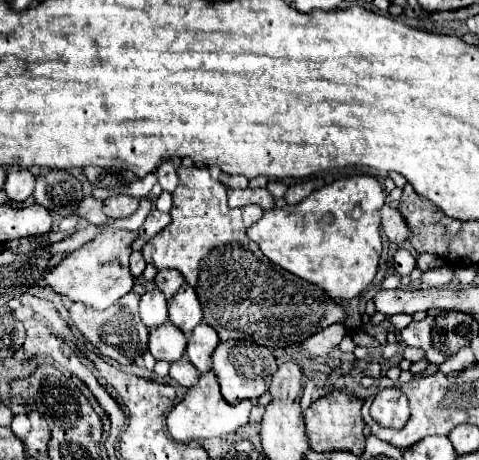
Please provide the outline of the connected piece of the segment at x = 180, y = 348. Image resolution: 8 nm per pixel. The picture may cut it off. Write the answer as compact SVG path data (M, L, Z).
M166 322L162 328L150 332L150 344L148 344L152 356L156 360L176 362L184 356L186 350L186 336L174 328L174 324Z

